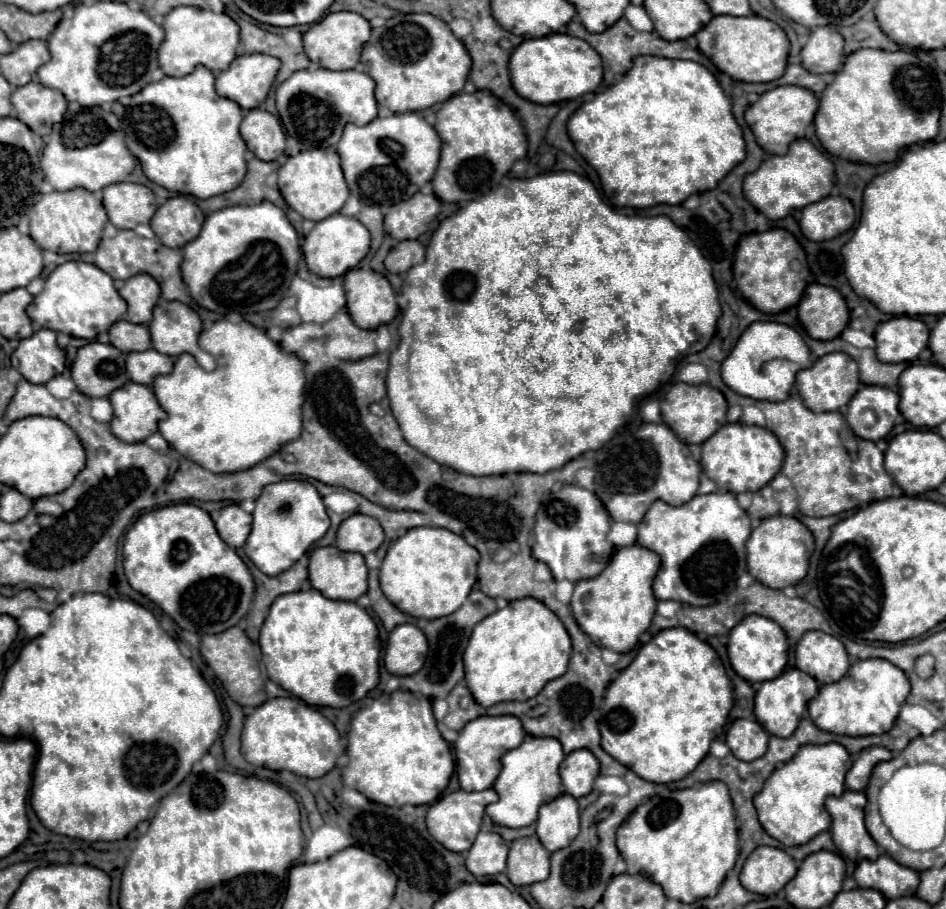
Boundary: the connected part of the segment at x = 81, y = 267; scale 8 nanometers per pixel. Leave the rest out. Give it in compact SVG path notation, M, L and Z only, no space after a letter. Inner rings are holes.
M66 262L60 264L44 284L44 290L34 296L28 306L28 316L42 328L50 328L56 332L66 332L74 338L96 340L100 332L108 332L108 328L126 314L126 304L118 290L114 288L114 280L102 272L94 264L86 262Z

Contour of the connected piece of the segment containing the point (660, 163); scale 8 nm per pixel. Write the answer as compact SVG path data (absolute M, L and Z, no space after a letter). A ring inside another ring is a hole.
M638 56L634 60L634 66L624 74L624 78L618 84L608 86L604 92L598 92L590 102L584 102L572 114L572 118L568 120L568 136L572 138L574 148L578 150L578 154L584 156L584 160L598 172L604 196L616 208L624 208L624 206L650 208L650 206L656 206L656 204L682 204L692 194L700 194L700 192L716 188L718 182L736 164L740 164L746 158L746 144L744 144L744 138L742 138L742 130L732 116L730 98L724 94L724 90L720 88L718 80L712 76L712 72L706 70L702 64L692 62L692 60L668 60L668 58L658 58L658 56Z

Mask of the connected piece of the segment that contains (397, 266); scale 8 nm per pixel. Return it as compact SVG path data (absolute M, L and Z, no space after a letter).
M402 240L388 252L384 266L392 274L404 274L408 272L408 268L420 264L422 260L424 260L424 246L418 240Z

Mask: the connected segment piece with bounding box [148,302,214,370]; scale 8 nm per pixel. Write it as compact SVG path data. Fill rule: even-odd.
M160 302L154 308L154 318L148 324L152 346L168 356L180 356L184 352L198 358L198 362L212 370L212 356L204 354L198 346L198 336L202 332L200 316L182 302Z

